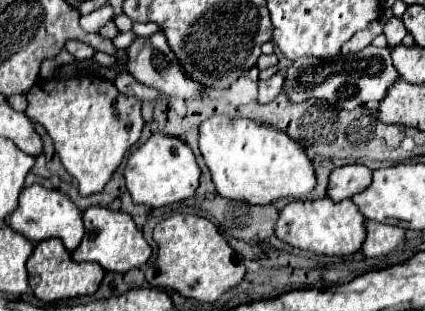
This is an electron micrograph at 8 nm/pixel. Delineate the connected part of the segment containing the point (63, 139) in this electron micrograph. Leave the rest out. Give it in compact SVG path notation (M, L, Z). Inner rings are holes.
M106 78L40 80L28 92L28 102L26 116L46 128L64 168L76 178L82 196L102 192L126 152L138 142L144 126L140 102L120 94Z

